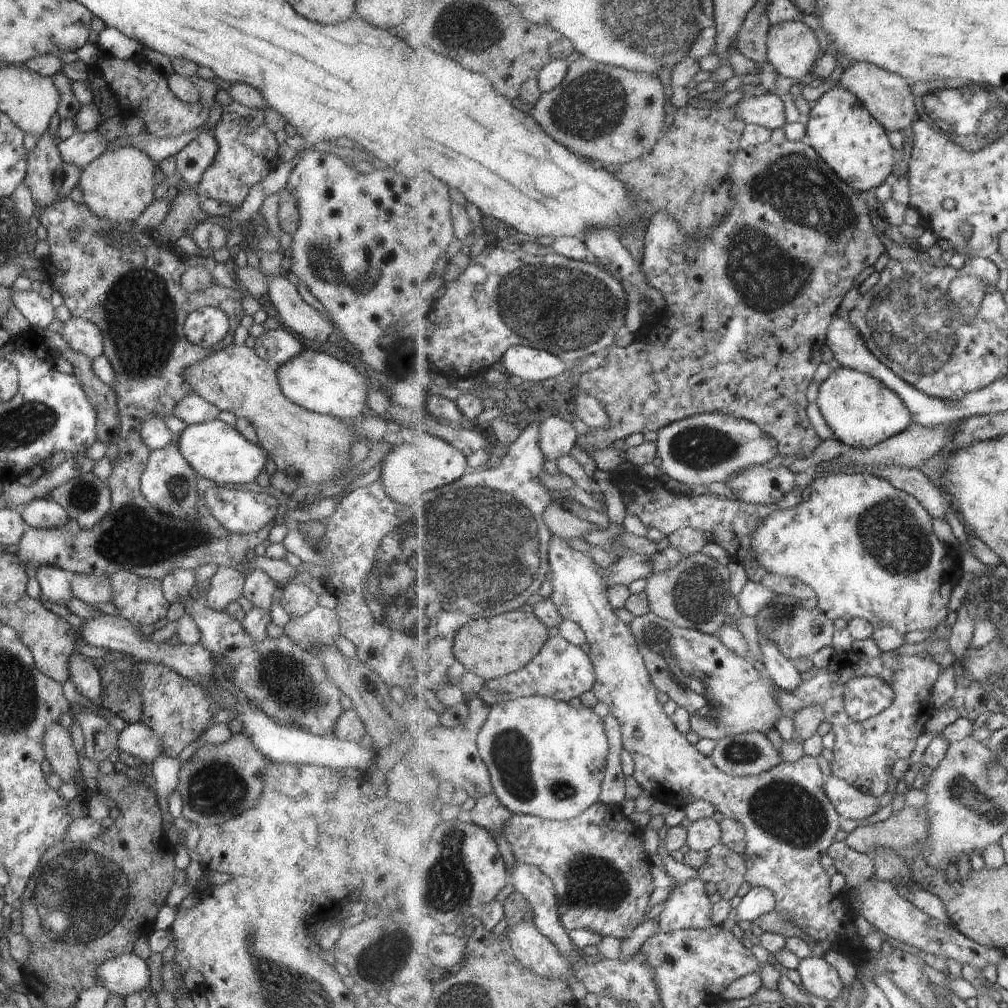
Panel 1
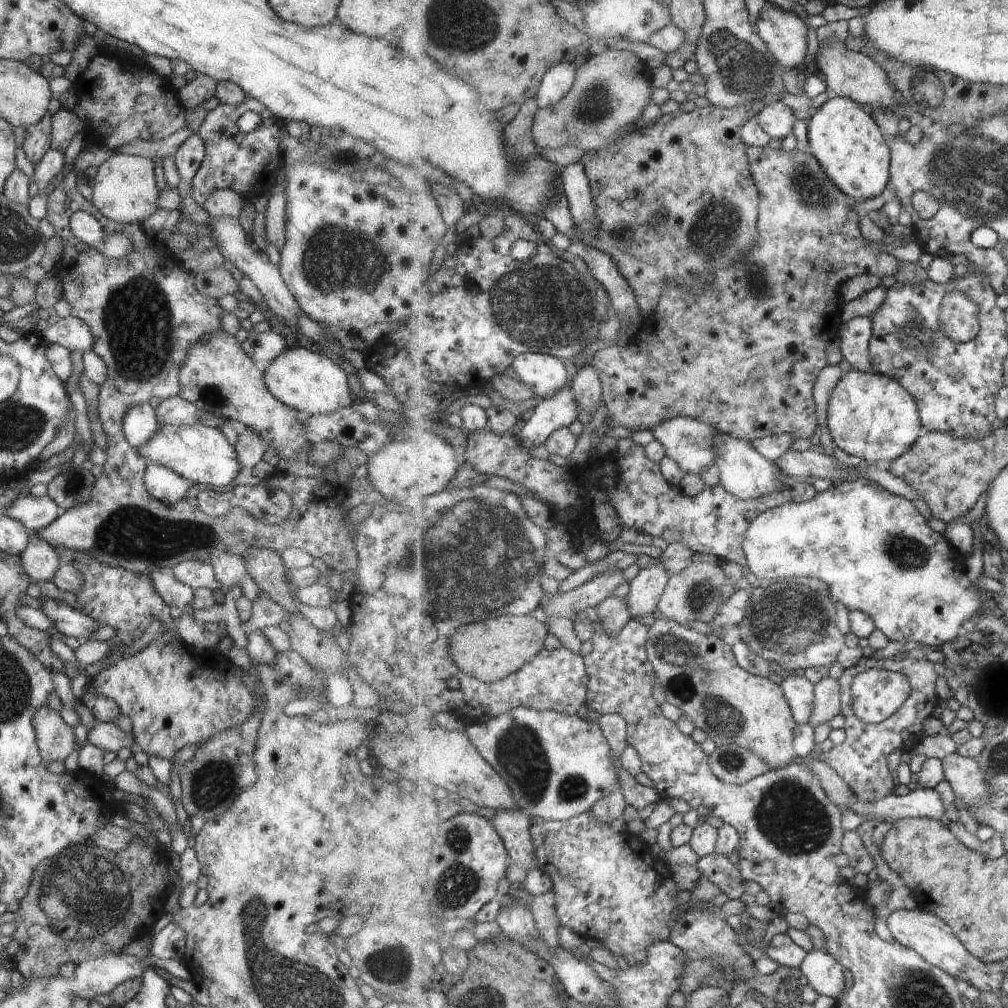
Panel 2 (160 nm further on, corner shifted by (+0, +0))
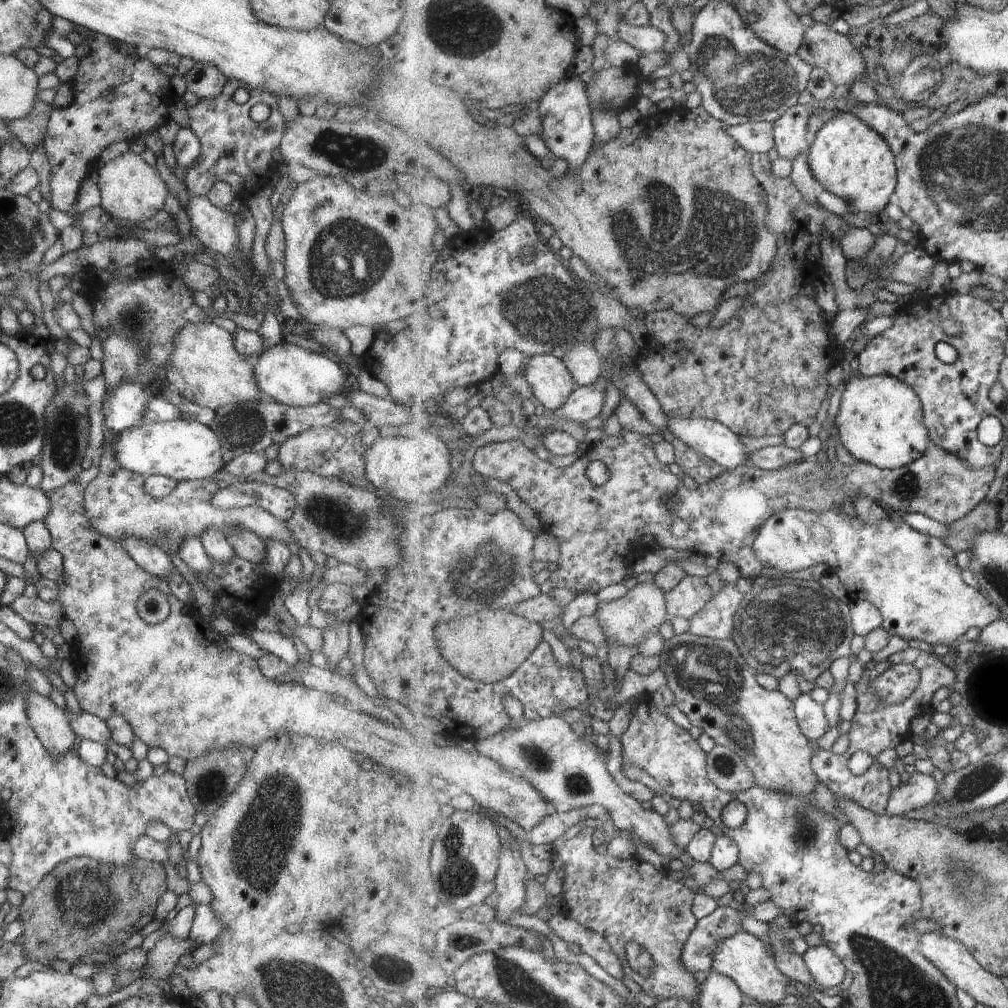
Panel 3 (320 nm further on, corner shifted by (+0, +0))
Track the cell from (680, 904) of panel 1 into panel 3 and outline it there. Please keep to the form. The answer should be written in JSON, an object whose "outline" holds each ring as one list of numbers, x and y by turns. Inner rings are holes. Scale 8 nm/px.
{"outline":[[745,930,718,944,712,969,730,976,740,986,746,1000,756,1001,760,1005,779,1006,787,995,794,993,789,985,791,979,780,971,772,948]]}

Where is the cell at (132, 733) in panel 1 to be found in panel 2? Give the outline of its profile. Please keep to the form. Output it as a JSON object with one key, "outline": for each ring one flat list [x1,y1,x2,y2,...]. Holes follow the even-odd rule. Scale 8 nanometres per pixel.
{"outline":[[96,721,94,726,87,730,85,742,104,750,104,752,116,752,123,747,129,748,134,743,133,740,132,732,124,733,113,723]]}

